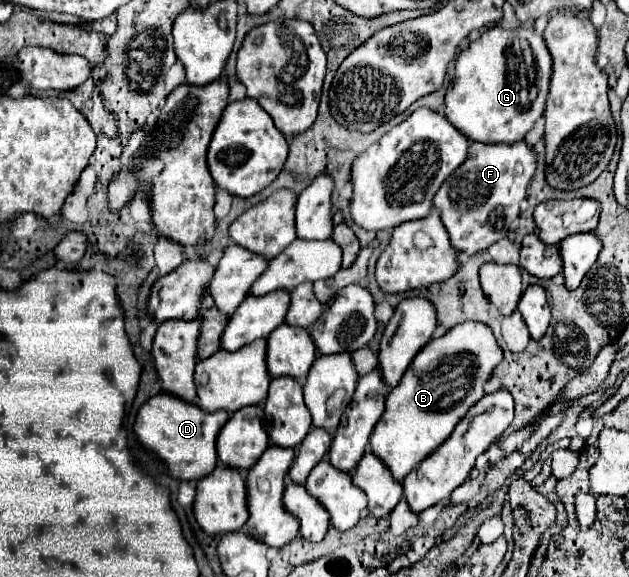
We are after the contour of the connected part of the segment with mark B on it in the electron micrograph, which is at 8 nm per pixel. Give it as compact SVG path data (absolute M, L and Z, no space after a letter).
M472 322L448 330L442 338L428 342L412 360L402 382L386 396L386 412L370 436L372 452L402 480L420 460L444 442L464 414L486 396L484 384L502 360L502 350L474 348Z

